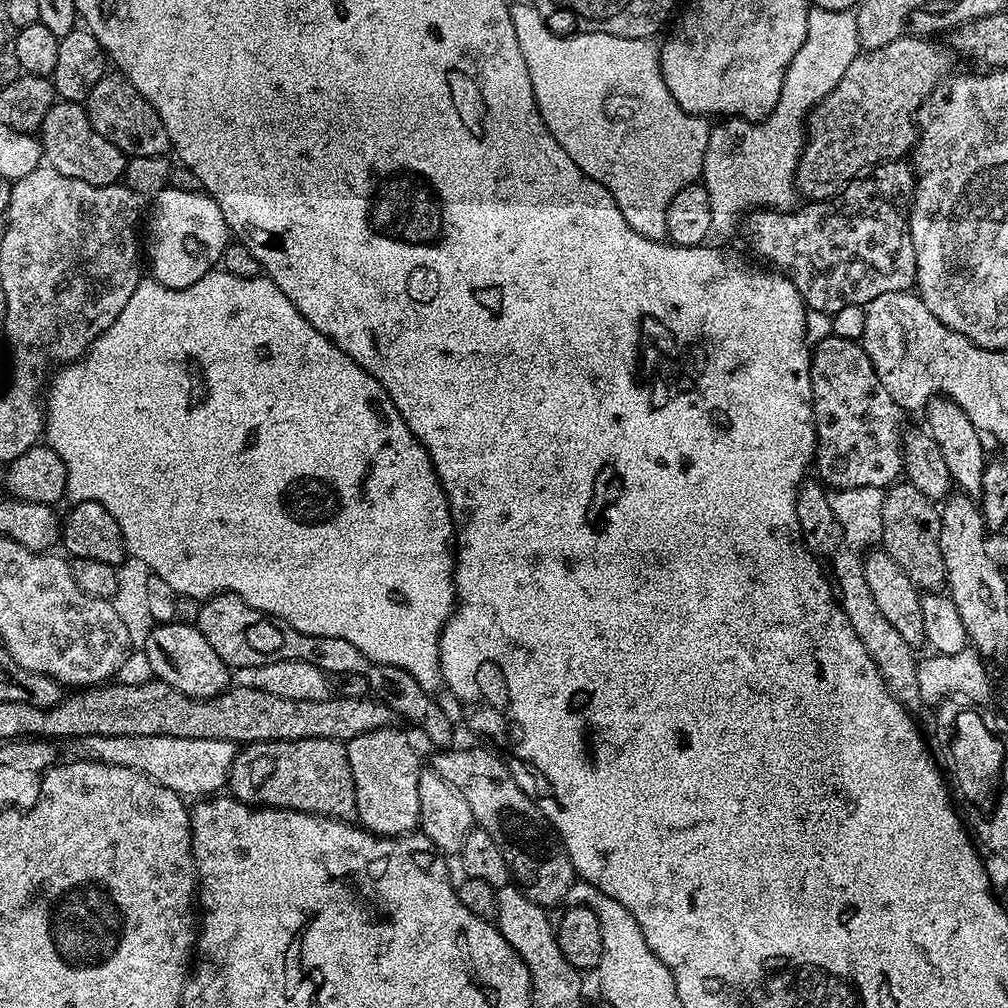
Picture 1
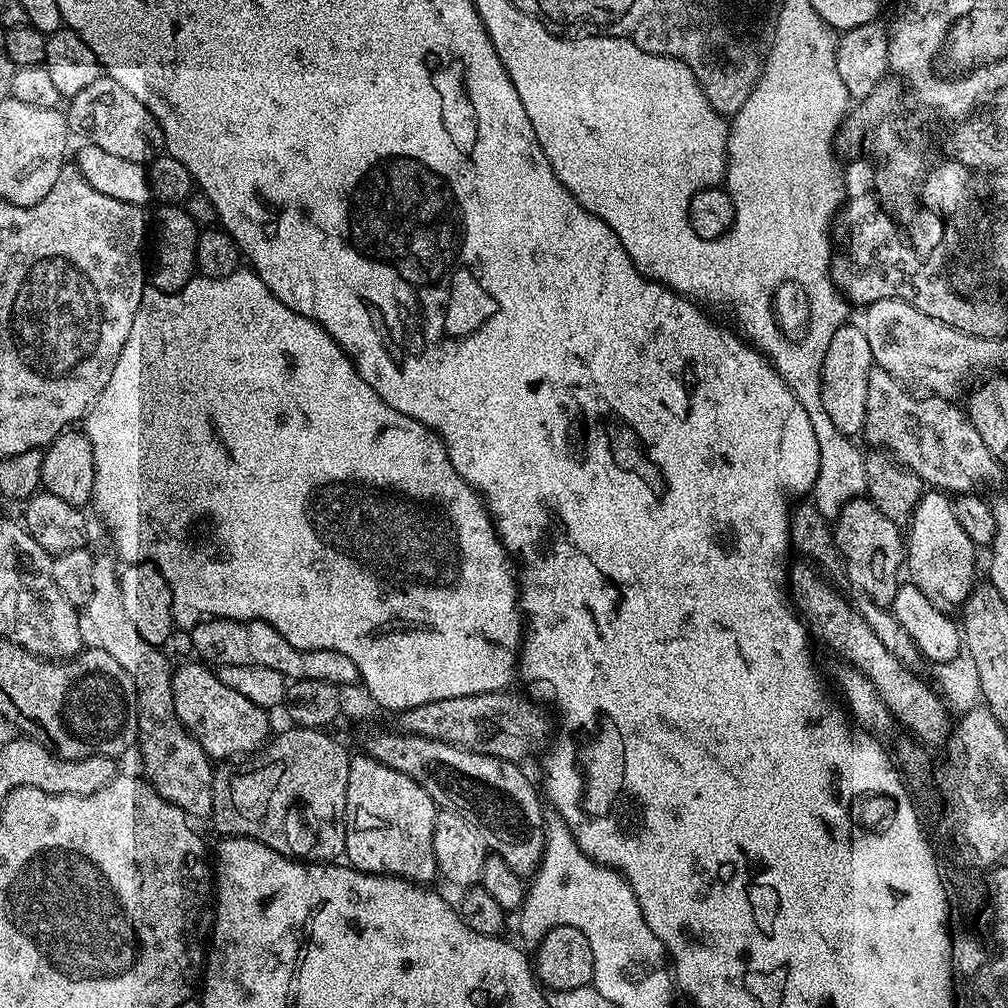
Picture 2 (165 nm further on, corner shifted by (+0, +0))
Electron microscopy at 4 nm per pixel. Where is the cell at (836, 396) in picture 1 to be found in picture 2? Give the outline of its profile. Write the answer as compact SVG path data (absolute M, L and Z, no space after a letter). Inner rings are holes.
M875 366L869 370L868 378L862 436L873 444L873 449L887 450L896 463L916 474L925 485L948 494L976 492L1002 475L999 462L986 450L982 434L974 430L961 405L959 408L951 399L931 394L915 400L901 381Z

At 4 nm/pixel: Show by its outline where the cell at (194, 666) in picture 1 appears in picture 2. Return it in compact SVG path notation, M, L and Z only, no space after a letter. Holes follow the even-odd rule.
M195 663L177 667L172 674L174 710L182 726L202 746L204 753L216 762L228 762L236 758L232 756L244 758L263 748L270 736L269 713L254 706L250 698L242 698L242 694L230 690L230 686L222 686L207 663Z

